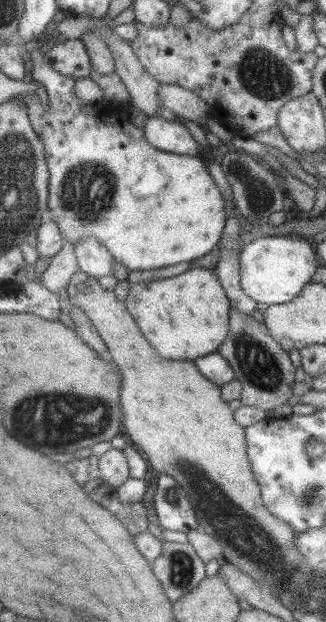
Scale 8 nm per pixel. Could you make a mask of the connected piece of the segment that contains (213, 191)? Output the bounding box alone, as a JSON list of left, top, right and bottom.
[17,50,226,272]

